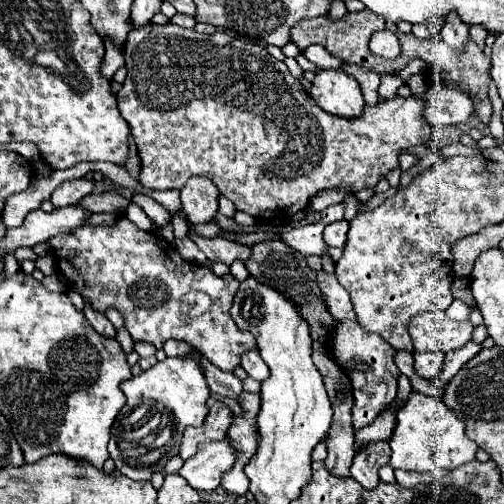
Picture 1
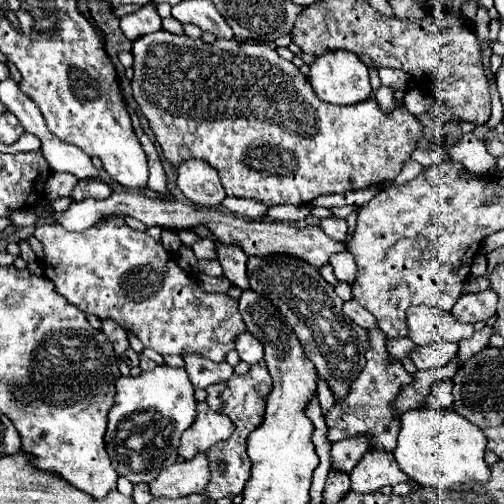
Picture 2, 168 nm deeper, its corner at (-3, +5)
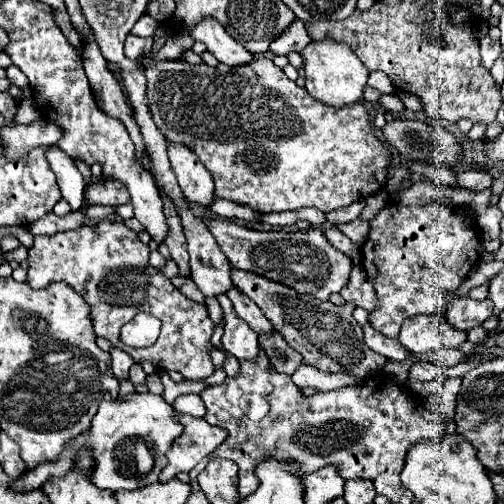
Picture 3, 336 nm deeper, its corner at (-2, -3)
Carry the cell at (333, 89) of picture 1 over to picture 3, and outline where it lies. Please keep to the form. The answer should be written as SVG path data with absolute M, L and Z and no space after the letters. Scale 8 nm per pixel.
M321 40L321 42L309 42L301 50L301 56L305 68L305 90L315 100L341 108L347 104L355 104L363 98L363 88L367 84L369 70L355 56L355 52L351 52L351 48L347 48L337 40Z

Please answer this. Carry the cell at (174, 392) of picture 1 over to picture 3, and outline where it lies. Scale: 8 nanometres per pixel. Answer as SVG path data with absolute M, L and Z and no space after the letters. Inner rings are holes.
M151 392L133 394L125 402L119 402L107 396L99 402L99 410L85 434L71 440L67 444L67 450L63 450L57 460L43 462L41 466L25 472L21 478L17 478L11 484L11 488L17 492L31 492L31 490L39 490L49 478L63 478L75 466L79 452L89 446L91 448L89 456L93 458L93 472L89 478L97 488L105 488L111 492L135 490L157 480L161 468L167 462L165 452L171 448L173 440L181 432L183 432L183 426L175 420L175 410L163 400L163 396L155 396ZM143 446L149 450L151 460L153 460L153 466L149 470L143 470L139 462L135 460L139 448Z

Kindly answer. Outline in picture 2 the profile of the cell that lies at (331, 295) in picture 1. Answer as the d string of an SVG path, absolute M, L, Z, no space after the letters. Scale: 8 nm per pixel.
M356 300L344 302L344 312L346 312L358 326L362 326L362 328L374 328L374 326L376 326L374 316L372 316L366 308L362 308L360 304L356 304Z

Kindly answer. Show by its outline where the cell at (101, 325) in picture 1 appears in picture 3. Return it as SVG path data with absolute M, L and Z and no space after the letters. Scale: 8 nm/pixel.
M117 348L111 350L111 370L117 380L127 380L129 378L129 368L133 366L133 358Z

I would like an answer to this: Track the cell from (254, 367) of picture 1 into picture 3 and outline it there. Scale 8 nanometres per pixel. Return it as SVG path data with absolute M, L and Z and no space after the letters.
M219 296L219 304L221 304L223 316L225 316L223 348L229 354L233 354L237 360L253 360L259 352L255 332L251 332L251 328L239 316L235 316L233 304L227 296Z

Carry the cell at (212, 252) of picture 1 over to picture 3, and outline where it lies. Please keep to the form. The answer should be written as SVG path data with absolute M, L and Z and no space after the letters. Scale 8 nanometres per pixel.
M231 288L227 292L227 296L233 302L233 308L235 308L237 316L243 318L257 334L267 336L267 334L273 332L273 324L263 316L263 312L259 310L259 306L253 300L249 300L243 292L239 292L237 288Z

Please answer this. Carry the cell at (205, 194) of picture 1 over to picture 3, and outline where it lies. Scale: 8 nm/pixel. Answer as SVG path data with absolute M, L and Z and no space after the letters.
M169 142L169 160L173 166L173 172L177 174L179 186L189 202L197 202L207 206L213 198L213 178L209 170L201 164L201 160L195 156L193 150L189 150L185 144Z

